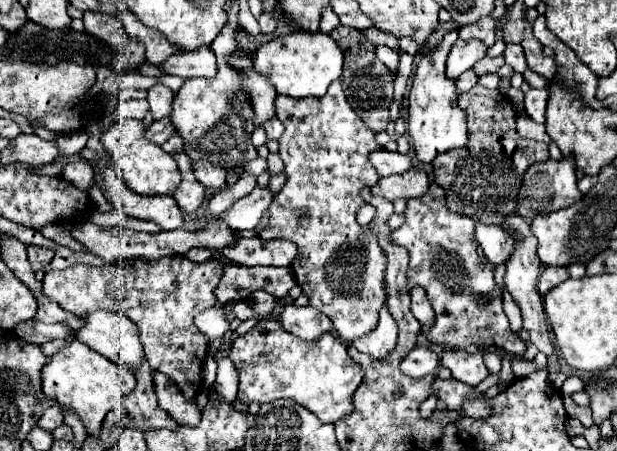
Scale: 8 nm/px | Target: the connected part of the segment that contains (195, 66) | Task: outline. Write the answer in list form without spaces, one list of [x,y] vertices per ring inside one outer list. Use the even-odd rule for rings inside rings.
[[[201,47],[193,53],[173,53],[163,65],[167,75],[179,75],[183,79],[191,77],[215,77],[217,61],[209,47]]]

